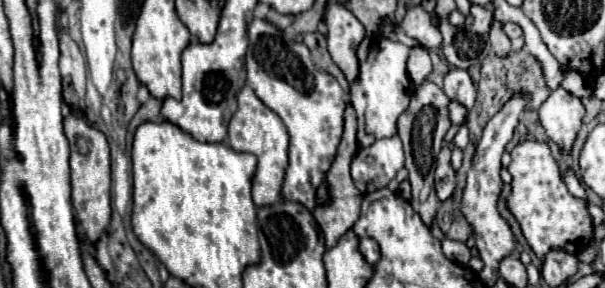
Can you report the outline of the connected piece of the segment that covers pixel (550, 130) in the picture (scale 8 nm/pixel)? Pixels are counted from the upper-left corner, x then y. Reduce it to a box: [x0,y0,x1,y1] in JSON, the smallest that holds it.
[538,87,584,151]

